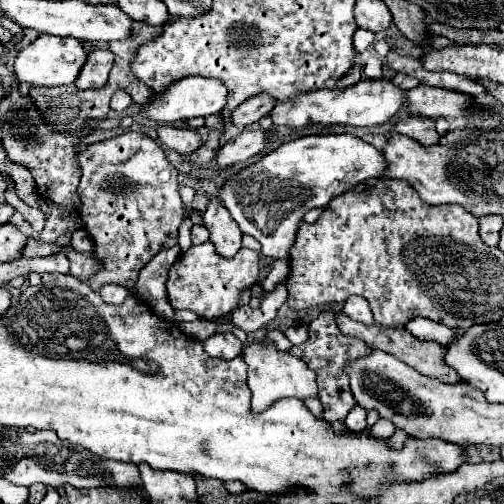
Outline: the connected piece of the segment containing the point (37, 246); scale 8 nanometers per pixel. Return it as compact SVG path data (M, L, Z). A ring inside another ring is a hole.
M30 238L22 254L24 254L24 258L30 258L30 256L48 256L48 254L58 254L58 252L62 252L62 246L58 246L58 244L46 244L42 240Z

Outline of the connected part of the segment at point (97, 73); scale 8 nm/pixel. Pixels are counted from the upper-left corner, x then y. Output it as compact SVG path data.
M92 50L78 80L76 86L82 90L90 88L104 88L108 82L110 68L114 64L114 54L108 50Z

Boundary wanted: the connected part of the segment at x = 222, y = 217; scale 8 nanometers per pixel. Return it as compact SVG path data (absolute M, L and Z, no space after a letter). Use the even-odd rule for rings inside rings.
M210 196L210 204L202 218L216 252L224 258L232 258L242 248L242 230L238 224L234 224L230 212L226 212L226 208L214 196Z

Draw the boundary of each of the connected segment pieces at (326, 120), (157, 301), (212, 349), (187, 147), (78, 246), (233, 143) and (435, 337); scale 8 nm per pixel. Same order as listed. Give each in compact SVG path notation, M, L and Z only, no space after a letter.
M388 78L378 80L360 80L358 84L344 88L344 90L316 90L308 94L300 94L294 100L276 102L270 116L274 124L284 124L290 128L302 128L308 124L348 124L348 126L380 126L394 116L400 114L400 110L406 108L406 92L392 84Z
M180 246L168 248L160 252L158 256L154 256L150 264L142 268L138 282L134 286L136 296L144 300L154 310L154 314L166 320L174 320L174 308L170 306L168 296L166 296L166 276L178 256L180 256Z
M216 332L214 336L206 338L202 342L204 350L214 356L214 358L222 358L222 360L232 360L236 356L240 356L242 352L242 342L232 334L232 332Z
M160 126L158 138L164 146L170 150L176 150L178 154L192 154L202 146L202 136L194 130L186 128L174 128L174 126Z
M76 230L72 234L72 246L74 246L76 252L82 252L82 250L92 252L92 240L90 240L88 232L86 230Z
M242 130L236 138L228 140L216 154L216 164L220 168L228 168L232 164L244 162L258 152L264 150L268 144L268 132L262 130Z
M414 318L408 324L404 324L404 328L418 340L430 340L430 342L438 342L438 344L448 344L450 340L454 340L456 332L446 328L444 324L438 324L434 320L426 320L426 318Z

